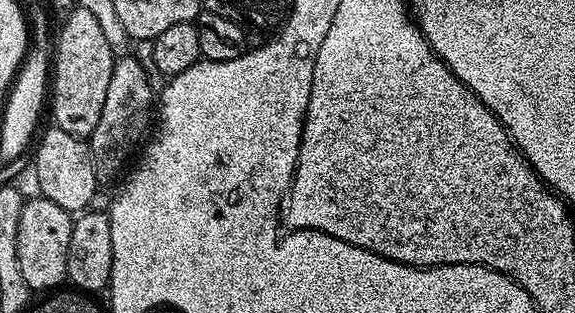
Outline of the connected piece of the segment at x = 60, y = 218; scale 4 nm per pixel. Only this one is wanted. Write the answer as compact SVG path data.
M40 196L30 197L25 203L23 212L19 216L19 269L23 271L23 280L27 280L30 291L45 290L41 292L53 292L62 281L66 281L68 272L68 246L71 244L71 234L74 219L70 211L59 208L51 200Z

